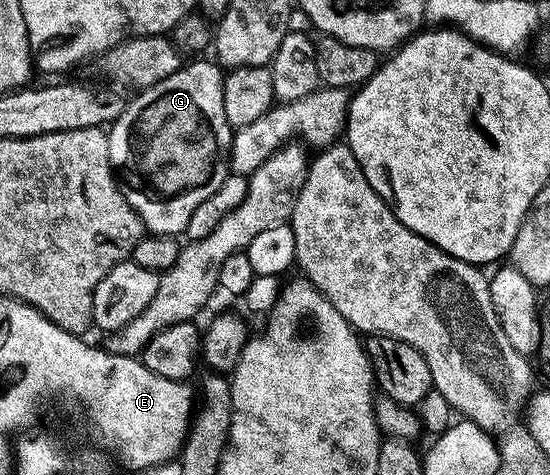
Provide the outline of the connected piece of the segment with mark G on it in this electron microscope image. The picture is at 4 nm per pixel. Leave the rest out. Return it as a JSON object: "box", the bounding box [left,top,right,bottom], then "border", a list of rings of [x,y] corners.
{"box":[108,58,235,237],"border":[[[197,58],[194,64],[186,63],[171,78],[155,82],[155,86],[142,88],[134,100],[126,103],[119,118],[108,129],[109,161],[121,185],[123,198],[145,223],[146,233],[155,236],[180,237],[185,231],[191,214],[231,174],[229,151],[233,145],[235,129],[227,122],[223,112],[223,68],[209,58]]]}

